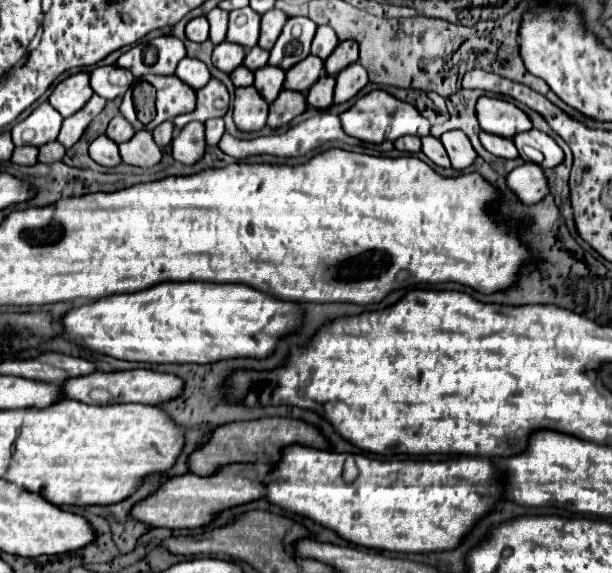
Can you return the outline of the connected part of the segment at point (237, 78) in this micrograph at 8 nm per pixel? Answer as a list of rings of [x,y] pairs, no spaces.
[[[239,65],[233,73],[231,73],[231,81],[235,87],[247,87],[247,85],[253,85],[253,73],[245,67],[245,65]]]

